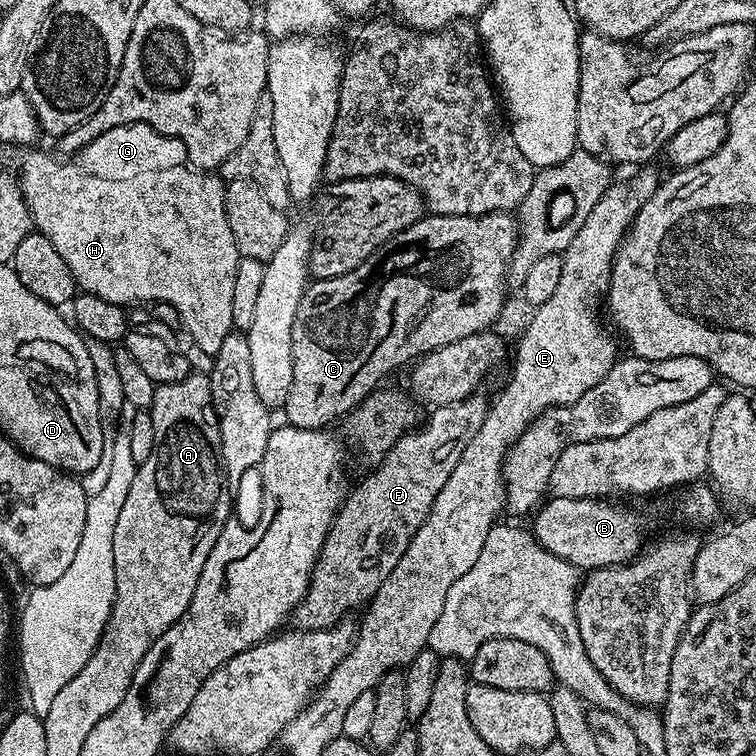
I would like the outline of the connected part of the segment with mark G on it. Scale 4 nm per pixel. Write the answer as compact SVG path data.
M134 122L114 126L114 130L106 130L106 134L98 134L94 142L79 149L78 167L85 176L102 178L105 182L116 182L126 177L141 177L143 174L159 171L183 171L190 165L186 146L178 138L163 136L149 124Z

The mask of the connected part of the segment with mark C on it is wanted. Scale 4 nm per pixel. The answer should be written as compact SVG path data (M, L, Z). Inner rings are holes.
M491 212L481 216L438 216L426 214L414 226L394 234L362 266L342 274L338 278L325 280L313 279L304 290L304 297L298 306L298 314L294 314L294 330L292 331L292 361L294 362L294 382L290 382L290 398L286 398L284 409L289 425L293 428L327 429L336 419L347 417L348 413L360 405L372 392L381 387L380 379L391 374L395 368L411 365L413 361L426 352L434 352L437 348L446 346L450 342L458 342L458 338L470 338L475 332L486 332L493 327L492 323L500 316L504 308L504 288L508 263L516 249L518 235L518 220L515 215L507 212Z

